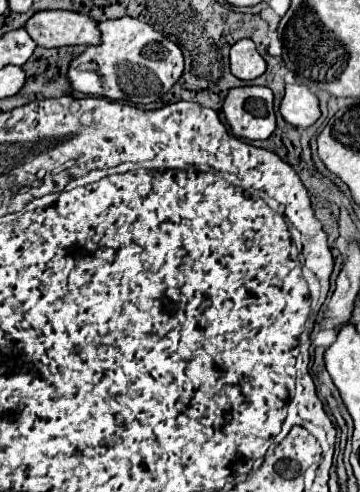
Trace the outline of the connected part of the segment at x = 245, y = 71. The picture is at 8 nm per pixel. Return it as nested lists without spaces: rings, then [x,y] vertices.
[[[244,38],[230,48],[230,66],[232,74],[240,80],[254,80],[266,70],[264,58],[258,54],[252,40]]]

